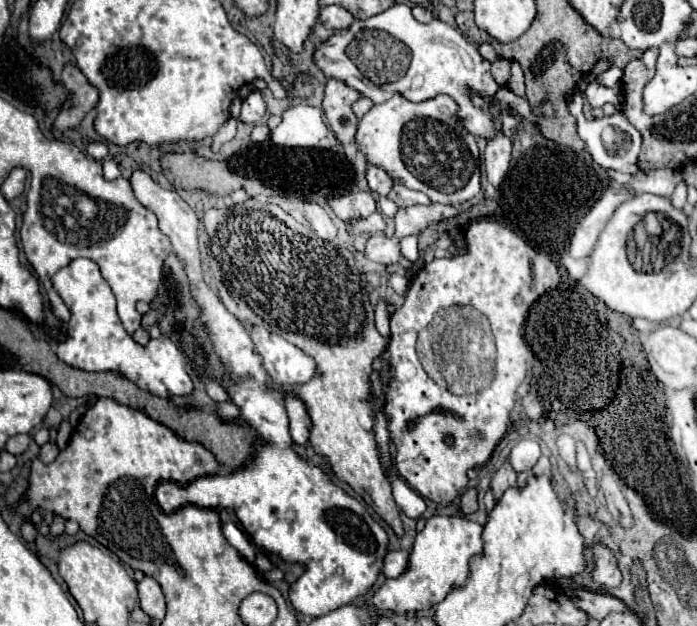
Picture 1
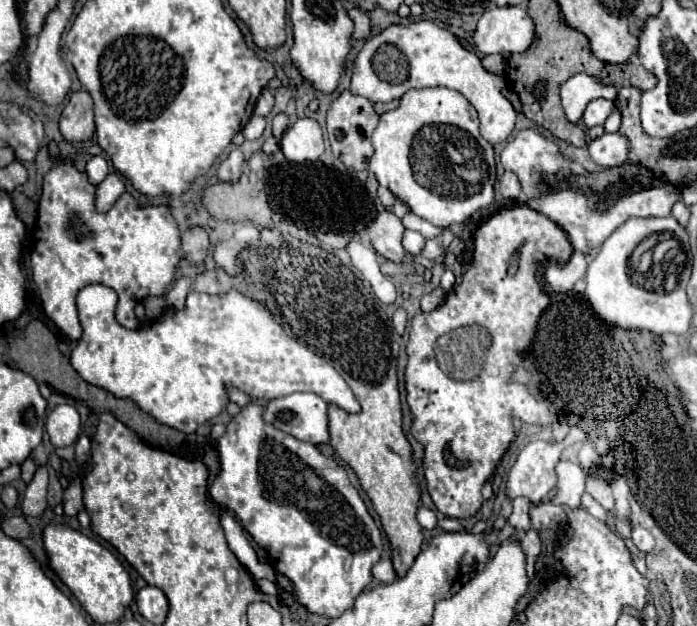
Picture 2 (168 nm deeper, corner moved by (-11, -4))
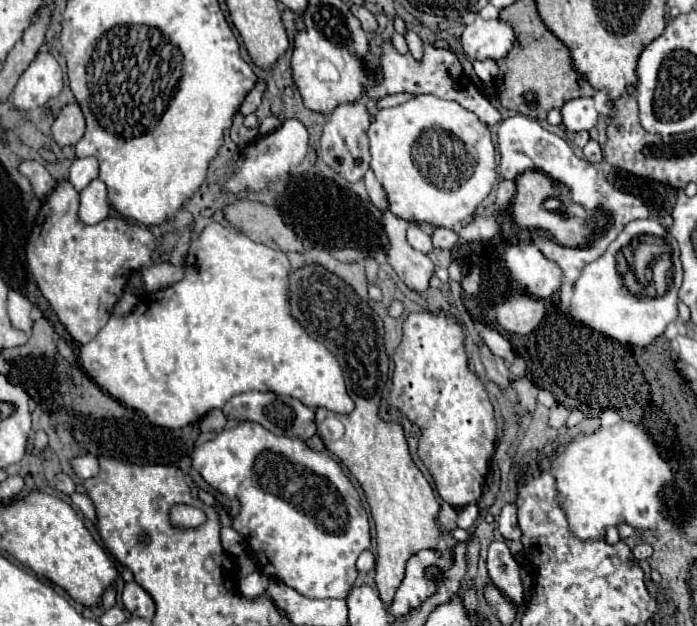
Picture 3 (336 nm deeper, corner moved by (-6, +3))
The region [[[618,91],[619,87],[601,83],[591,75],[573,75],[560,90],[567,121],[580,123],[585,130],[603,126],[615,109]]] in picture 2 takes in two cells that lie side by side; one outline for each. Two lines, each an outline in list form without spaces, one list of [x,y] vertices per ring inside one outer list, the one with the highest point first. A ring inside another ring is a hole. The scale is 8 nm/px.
[[[573,75],[560,90],[561,104],[567,121],[579,124],[590,101],[603,98],[615,102],[618,91],[619,87],[601,83],[591,75]]]
[[[603,98],[594,99],[594,101],[588,103],[580,124],[585,130],[595,126],[603,126],[604,121],[606,121],[614,109],[615,102]]]

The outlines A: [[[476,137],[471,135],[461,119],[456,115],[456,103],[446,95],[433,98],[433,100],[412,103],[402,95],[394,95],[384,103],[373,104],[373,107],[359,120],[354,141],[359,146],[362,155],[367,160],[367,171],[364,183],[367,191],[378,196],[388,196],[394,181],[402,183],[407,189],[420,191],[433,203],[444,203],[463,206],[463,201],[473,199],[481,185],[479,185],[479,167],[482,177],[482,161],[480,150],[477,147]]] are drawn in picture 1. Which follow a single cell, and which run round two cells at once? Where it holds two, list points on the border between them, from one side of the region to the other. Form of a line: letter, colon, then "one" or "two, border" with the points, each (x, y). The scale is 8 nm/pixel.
A: two, border (367, 161), (382, 168), (393, 181)

